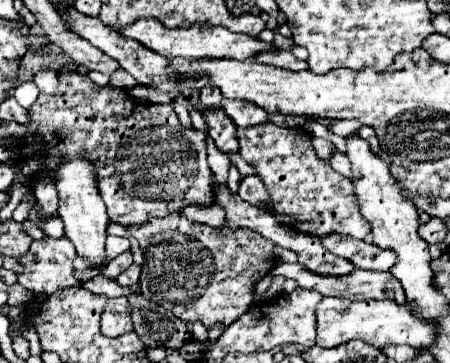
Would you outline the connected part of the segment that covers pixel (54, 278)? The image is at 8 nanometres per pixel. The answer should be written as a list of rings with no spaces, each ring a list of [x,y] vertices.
[[[43,238],[43,240],[33,240],[29,252],[19,258],[21,266],[25,268],[23,274],[19,274],[19,284],[33,290],[35,294],[53,294],[57,290],[63,288],[75,288],[81,286],[75,278],[73,278],[73,260],[77,258],[73,244],[69,244],[69,240],[63,238]]]

